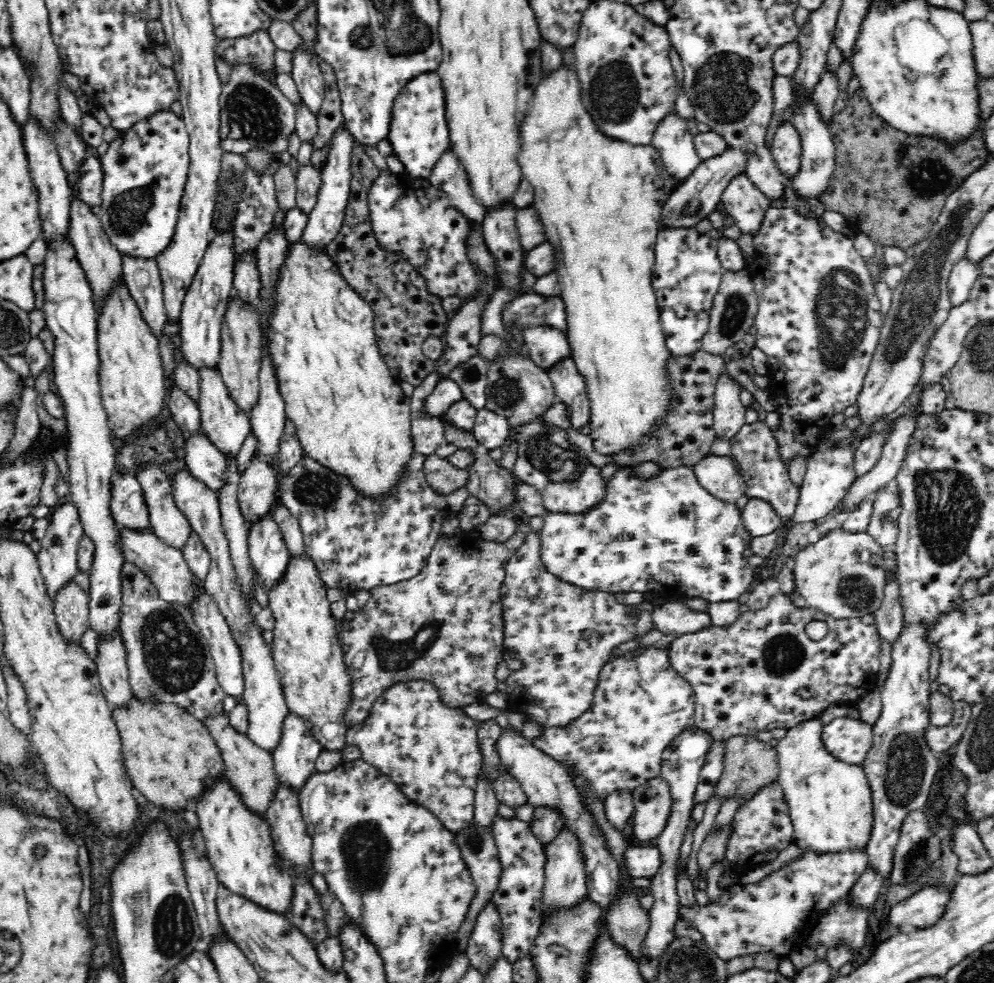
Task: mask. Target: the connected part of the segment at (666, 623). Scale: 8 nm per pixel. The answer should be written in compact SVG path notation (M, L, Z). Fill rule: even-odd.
M676 599L667 600L653 610L652 624L654 629L676 638L708 628L712 619L708 611L696 612L685 603L685 599Z

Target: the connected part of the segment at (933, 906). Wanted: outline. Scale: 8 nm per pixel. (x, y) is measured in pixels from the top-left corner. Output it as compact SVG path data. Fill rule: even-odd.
M924 886L908 898L892 904L887 914L887 922L898 930L928 928L944 914L950 900L950 891L944 887Z

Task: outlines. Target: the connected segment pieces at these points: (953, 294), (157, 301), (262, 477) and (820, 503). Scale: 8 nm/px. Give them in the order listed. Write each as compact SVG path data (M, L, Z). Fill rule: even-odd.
M963 256L953 267L947 282L949 297L953 306L962 304L968 300L970 291L974 288L974 283L978 276L978 266L974 265L968 257Z
M124 256L122 267L122 282L128 287L128 293L138 305L142 319L146 321L154 337L159 340L160 346L168 322L157 260Z
M253 457L238 488L238 505L248 528L272 513L277 503L278 486L279 473L268 463Z
M844 440L841 447L834 447L827 451L816 451L807 458L806 475L799 486L799 501L792 518L792 525L797 523L814 522L835 510L839 502L846 496L847 491L857 480L852 443Z

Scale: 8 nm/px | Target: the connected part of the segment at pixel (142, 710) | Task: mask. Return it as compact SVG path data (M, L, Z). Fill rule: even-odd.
M133 697L122 710L113 710L113 718L133 788L160 809L185 812L189 801L198 804L216 781L226 779L223 759L210 731L180 706L139 702Z

